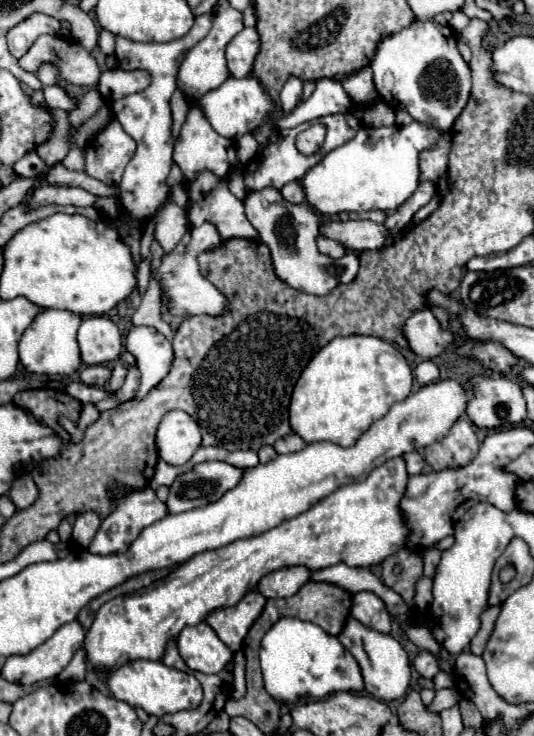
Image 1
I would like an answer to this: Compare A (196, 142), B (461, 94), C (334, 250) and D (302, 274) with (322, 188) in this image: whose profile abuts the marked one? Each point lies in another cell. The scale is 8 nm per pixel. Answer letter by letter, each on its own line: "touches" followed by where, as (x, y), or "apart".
A: apart
B: touches (428, 125)
C: apart
D: touches (312, 206)

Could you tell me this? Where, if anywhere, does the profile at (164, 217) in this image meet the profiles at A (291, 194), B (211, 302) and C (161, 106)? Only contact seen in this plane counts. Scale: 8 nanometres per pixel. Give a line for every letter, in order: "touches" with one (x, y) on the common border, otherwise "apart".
A: apart
B: touches (178, 242)
C: touches (159, 206)

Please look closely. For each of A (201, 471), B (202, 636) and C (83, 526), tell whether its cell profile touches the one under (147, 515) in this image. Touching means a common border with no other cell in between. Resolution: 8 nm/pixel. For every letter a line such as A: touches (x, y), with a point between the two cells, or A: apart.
A: touches (167, 507)
B: apart
C: touches (95, 534)

